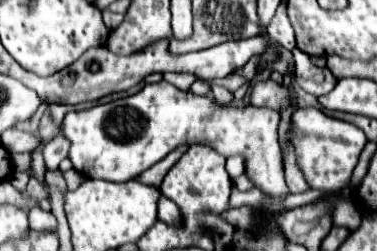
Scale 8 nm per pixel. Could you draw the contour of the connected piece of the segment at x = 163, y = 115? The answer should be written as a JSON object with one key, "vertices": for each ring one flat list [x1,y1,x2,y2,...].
{"vertices":[[161,80,159,84,147,84,141,92,133,96,125,96,107,104,99,104,89,110,69,112,63,120,63,134,71,140,69,160,73,162,73,168,87,178,101,178,109,182,133,180,137,174,151,168,155,162,163,160,169,152,185,144,187,146,193,146,193,144,211,146,215,152,219,152,225,158,241,156,245,160,245,174,255,184,255,188,259,188,267,198,279,200,279,204,261,206,261,212,265,210,273,216,281,216,281,212,285,212,283,200,289,196,289,188,283,176,283,162,281,162,281,148,279,148,279,122,281,122,281,116,273,108,253,106,253,104,225,106,225,104,217,104,209,96,183,92,175,88,173,84]]}

